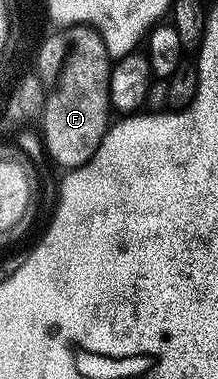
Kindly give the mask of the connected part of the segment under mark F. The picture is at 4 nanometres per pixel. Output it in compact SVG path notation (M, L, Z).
M71 26L68 30L61 31L62 36L48 41L46 49L42 53L42 67L44 77L51 85L51 97L48 98L48 106L45 108L45 119L41 124L41 140L46 146L46 156L57 164L64 165L64 170L76 169L83 165L97 151L101 139L113 121L111 96L109 95L109 79L113 59L109 51L103 53L103 46L94 34L87 33L85 28Z

